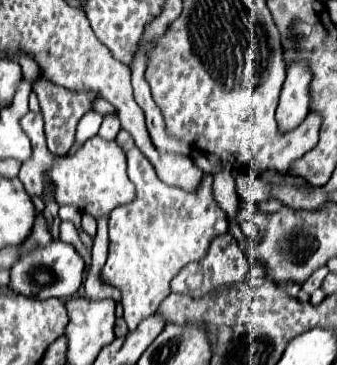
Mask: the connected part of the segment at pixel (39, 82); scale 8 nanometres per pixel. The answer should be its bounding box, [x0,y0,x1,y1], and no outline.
[33,73,99,157]

